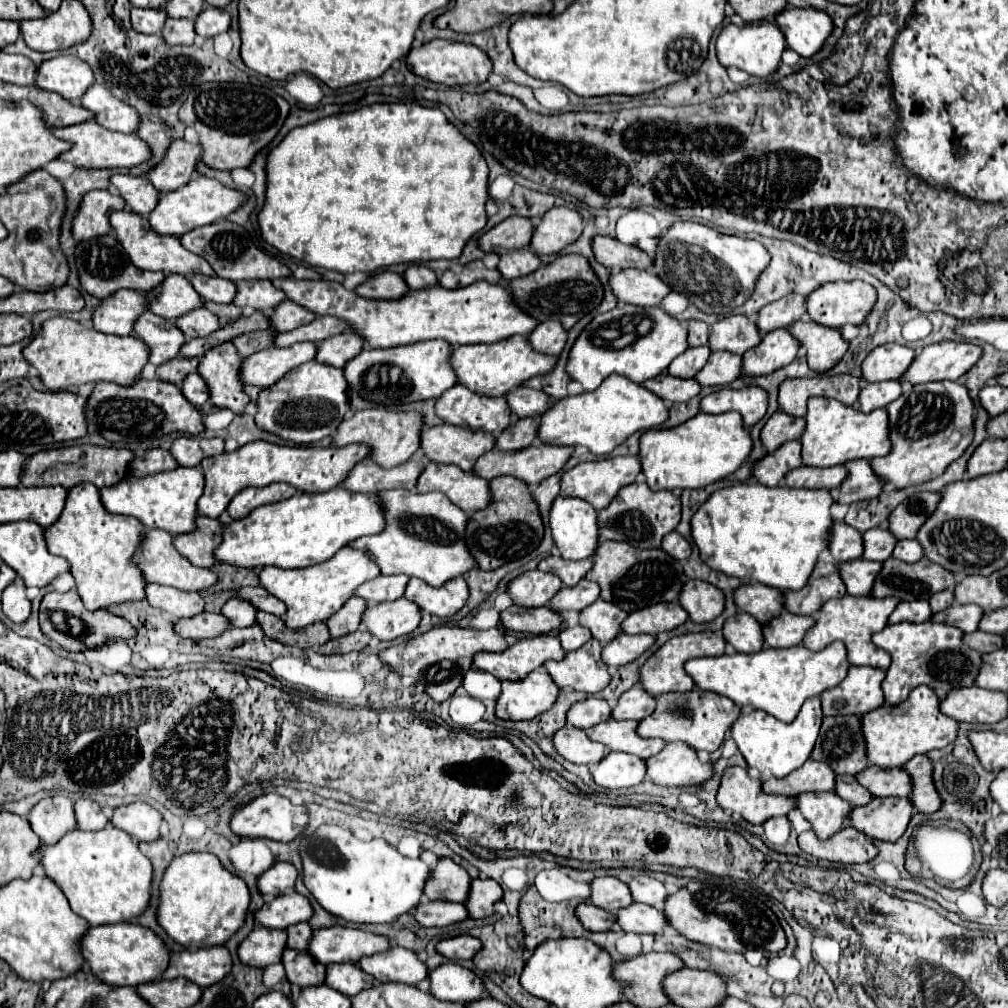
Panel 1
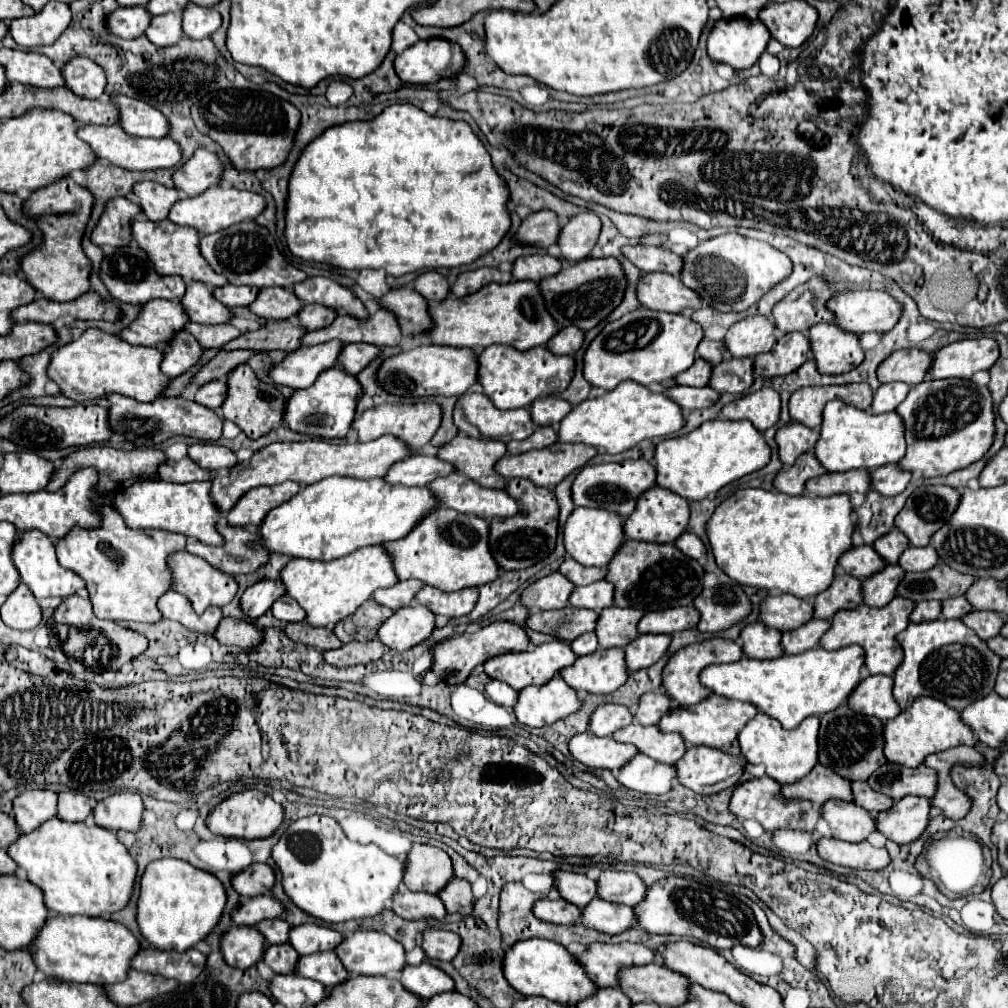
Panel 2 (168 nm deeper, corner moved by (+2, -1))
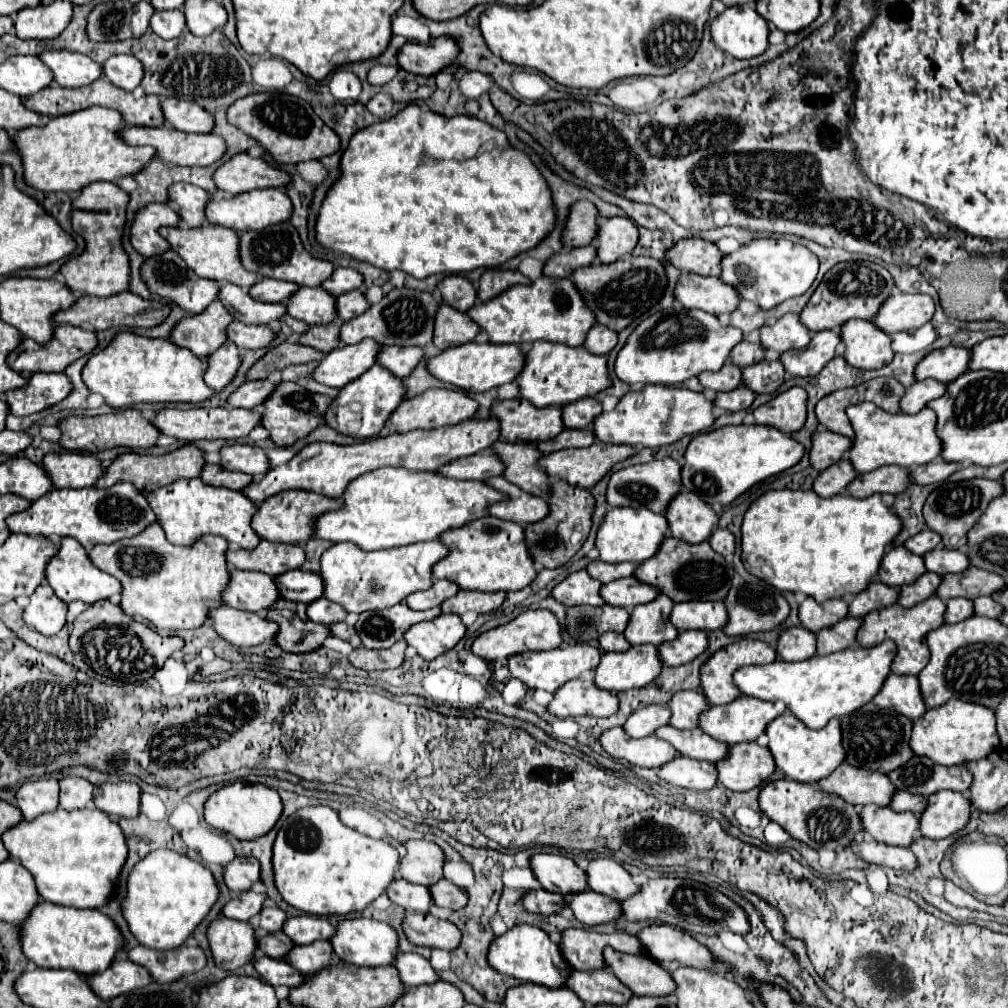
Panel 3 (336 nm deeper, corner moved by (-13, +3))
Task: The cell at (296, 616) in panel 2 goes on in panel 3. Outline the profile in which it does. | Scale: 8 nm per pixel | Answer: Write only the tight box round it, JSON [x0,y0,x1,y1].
[306,598,346,624]

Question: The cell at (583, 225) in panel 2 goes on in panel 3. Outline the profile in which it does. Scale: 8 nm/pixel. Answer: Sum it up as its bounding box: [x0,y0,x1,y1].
[594,216,638,264]

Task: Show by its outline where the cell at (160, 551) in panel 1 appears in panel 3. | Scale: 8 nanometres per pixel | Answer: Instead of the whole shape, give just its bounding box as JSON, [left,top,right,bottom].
[222,570,278,612]

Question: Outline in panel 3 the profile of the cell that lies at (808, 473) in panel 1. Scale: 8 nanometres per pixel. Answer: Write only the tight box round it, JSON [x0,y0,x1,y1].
[846,466,910,498]

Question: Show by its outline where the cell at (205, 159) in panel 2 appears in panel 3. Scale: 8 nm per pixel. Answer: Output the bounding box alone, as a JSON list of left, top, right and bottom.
[214,152,290,194]

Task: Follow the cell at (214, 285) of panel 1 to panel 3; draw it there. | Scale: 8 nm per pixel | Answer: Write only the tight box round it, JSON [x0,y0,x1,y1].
[250,278,300,302]

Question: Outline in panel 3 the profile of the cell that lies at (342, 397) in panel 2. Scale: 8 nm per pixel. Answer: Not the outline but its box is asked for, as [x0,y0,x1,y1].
[324,364,404,438]

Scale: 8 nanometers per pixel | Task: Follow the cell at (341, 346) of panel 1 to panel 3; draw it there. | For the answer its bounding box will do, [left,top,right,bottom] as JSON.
[376,346,424,378]

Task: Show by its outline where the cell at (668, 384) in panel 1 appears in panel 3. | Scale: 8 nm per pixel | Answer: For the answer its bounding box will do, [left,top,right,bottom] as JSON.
[714,386,754,410]

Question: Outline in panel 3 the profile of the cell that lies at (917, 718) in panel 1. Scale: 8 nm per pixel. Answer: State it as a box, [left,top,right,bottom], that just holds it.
[910,698,1000,766]

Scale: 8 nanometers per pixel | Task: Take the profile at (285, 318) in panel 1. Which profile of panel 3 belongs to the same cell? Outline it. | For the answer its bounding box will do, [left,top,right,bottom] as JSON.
[336,290,370,322]

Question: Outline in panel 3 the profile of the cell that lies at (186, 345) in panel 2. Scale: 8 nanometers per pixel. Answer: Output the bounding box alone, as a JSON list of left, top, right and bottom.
[204,344,240,392]

